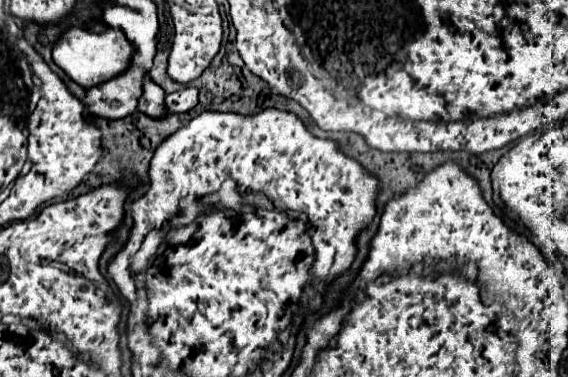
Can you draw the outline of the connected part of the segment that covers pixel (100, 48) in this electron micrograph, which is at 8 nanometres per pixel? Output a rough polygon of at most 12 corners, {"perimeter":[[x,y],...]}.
{"perimeter":[[69,27],[53,61],[89,89],[123,73],[137,43],[121,29]]}

